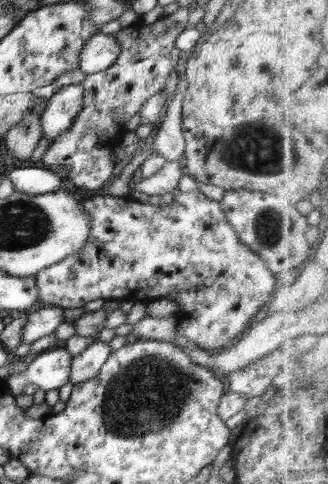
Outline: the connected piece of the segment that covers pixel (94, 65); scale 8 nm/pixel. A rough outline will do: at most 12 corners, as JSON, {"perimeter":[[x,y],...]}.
{"perimeter":[[99,31],[83,46],[85,75],[111,68],[120,54],[117,38]]}

